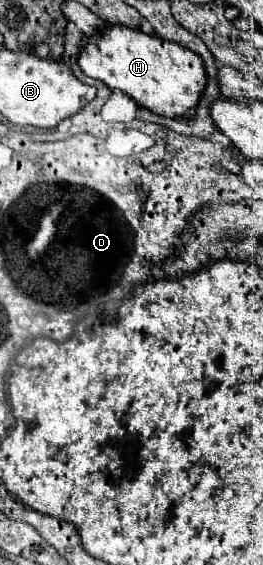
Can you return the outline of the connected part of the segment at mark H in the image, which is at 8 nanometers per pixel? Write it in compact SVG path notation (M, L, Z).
M105 25L97 35L87 37L79 51L77 63L87 77L103 81L109 89L121 89L125 95L135 99L137 105L163 117L193 117L199 95L205 87L203 61L193 51L173 41L165 41L157 35L147 35L139 29L131 29L125 25Z

